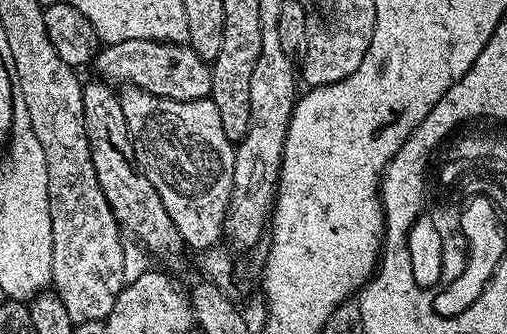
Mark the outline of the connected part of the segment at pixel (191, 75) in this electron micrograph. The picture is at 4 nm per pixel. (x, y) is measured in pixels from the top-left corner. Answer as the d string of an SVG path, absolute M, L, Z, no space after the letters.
M130 39L107 43L93 60L94 74L111 85L130 85L162 99L189 101L206 99L211 93L211 68L208 60L181 43L158 43L152 39Z

